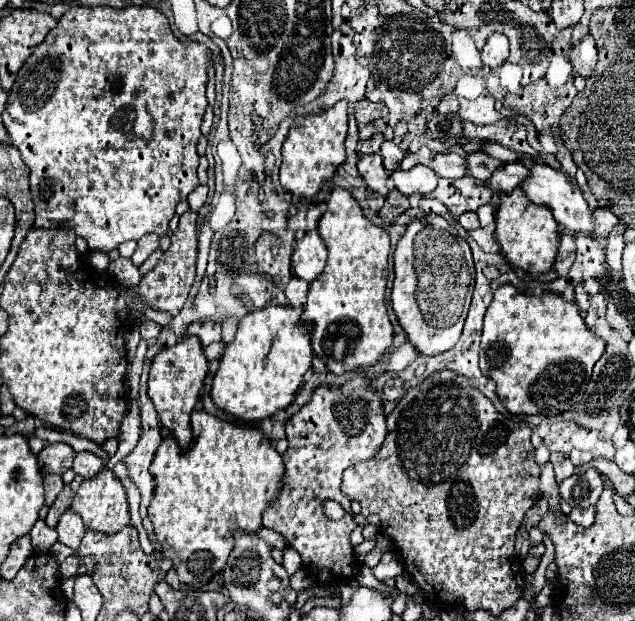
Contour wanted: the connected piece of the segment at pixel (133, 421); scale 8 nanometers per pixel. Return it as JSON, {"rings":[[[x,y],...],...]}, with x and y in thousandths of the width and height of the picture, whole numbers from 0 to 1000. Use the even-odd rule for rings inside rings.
{"rings":[[[202,644],[203,667],[197,670],[191,683],[191,699],[186,705],[186,725],[165,747],[164,754],[176,757],[178,752],[195,739],[214,718],[219,707],[220,667],[217,647]]]}

